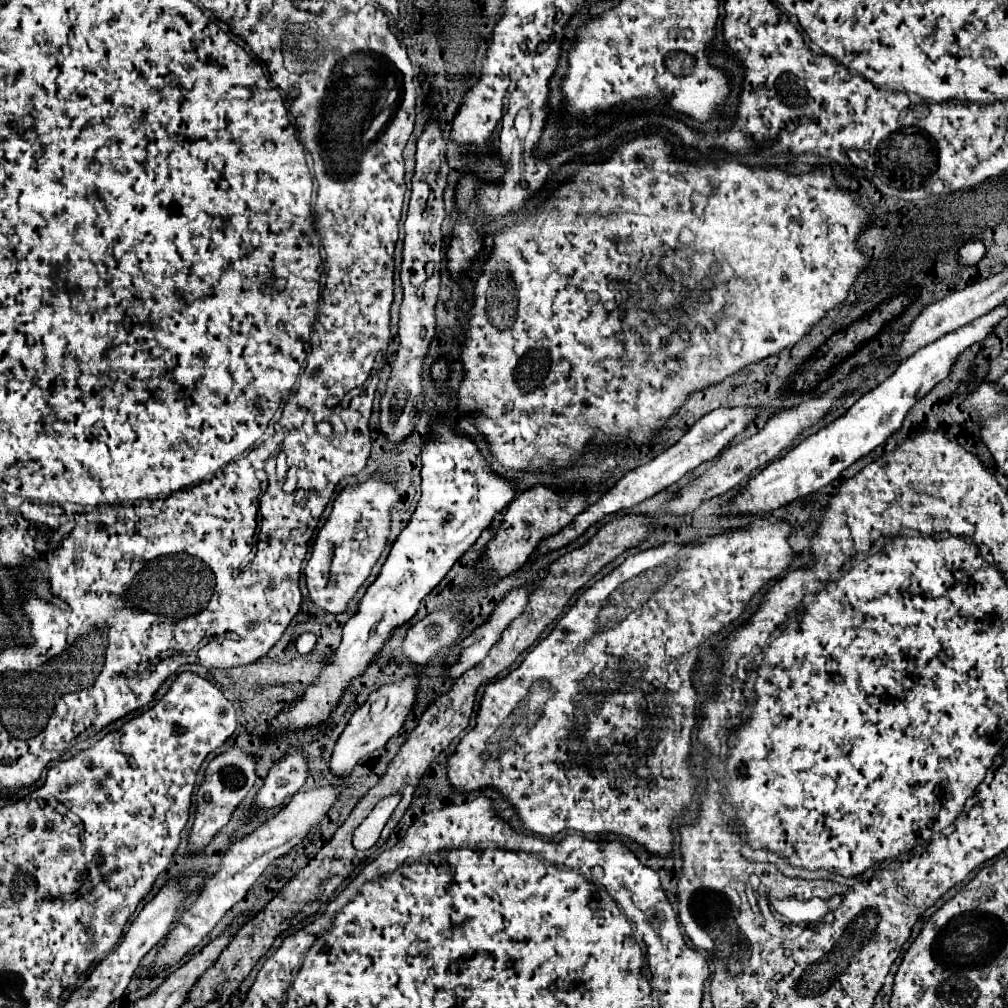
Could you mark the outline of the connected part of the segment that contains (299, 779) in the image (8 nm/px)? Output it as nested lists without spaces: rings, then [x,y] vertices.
[[[301,750],[287,754],[281,762],[275,762],[269,776],[255,798],[255,806],[261,812],[281,806],[291,798],[307,780],[307,760]]]

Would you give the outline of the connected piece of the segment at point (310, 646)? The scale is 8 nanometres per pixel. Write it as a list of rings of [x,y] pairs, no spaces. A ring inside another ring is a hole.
[[[305,632],[297,638],[297,652],[299,654],[309,654],[315,650],[315,642],[317,642],[317,636],[311,634],[311,632]]]

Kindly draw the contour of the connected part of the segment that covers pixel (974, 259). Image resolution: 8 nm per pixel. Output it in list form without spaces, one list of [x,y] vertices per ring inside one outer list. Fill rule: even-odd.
[[[973,242],[973,244],[963,246],[963,248],[959,250],[961,264],[965,264],[965,266],[973,266],[973,264],[977,264],[983,256],[985,256],[985,246],[983,246],[981,242]]]

